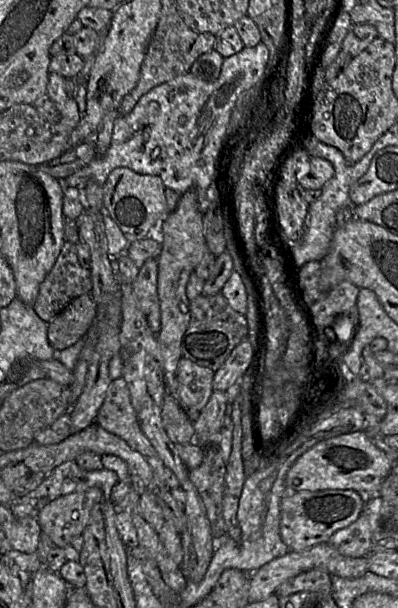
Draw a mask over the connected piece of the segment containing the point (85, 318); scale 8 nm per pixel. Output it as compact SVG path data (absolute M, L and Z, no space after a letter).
M89 294L72 300L53 320L48 322L47 338L58 351L84 338L96 315L96 304Z

